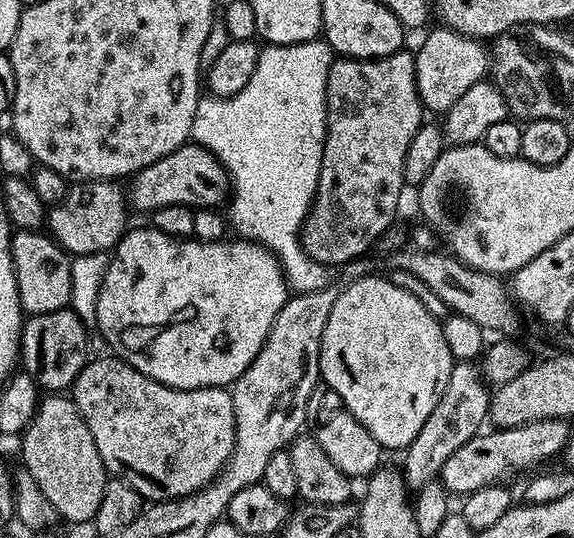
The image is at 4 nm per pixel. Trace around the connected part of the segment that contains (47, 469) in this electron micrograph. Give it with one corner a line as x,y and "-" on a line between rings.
45,395
38,400
31,423
20,434
20,464
31,473
58,518
92,522
103,500
107,474
105,464
87,431
77,405
65,395

